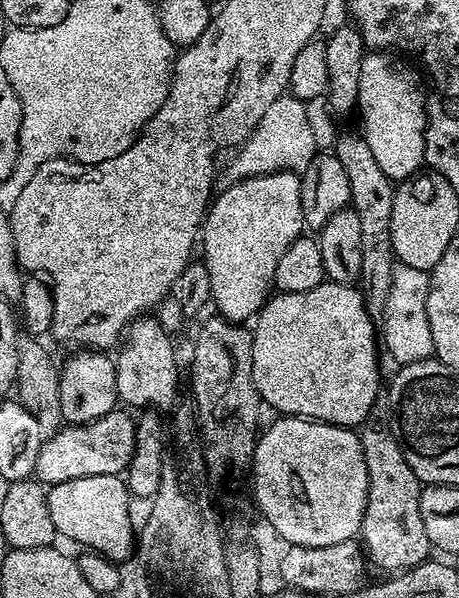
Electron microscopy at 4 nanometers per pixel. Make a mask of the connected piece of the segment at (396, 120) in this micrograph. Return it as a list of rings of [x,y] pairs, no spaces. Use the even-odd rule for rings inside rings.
[[[370,52],[362,59],[357,113],[362,113],[364,137],[381,171],[391,180],[413,178],[426,161],[428,98],[409,61],[390,52]]]

